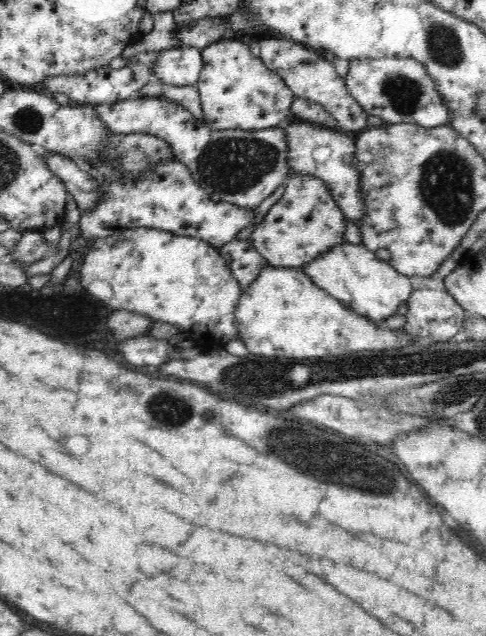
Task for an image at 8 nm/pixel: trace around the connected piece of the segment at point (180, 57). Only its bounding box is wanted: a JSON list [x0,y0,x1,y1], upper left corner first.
[151,47,202,86]

